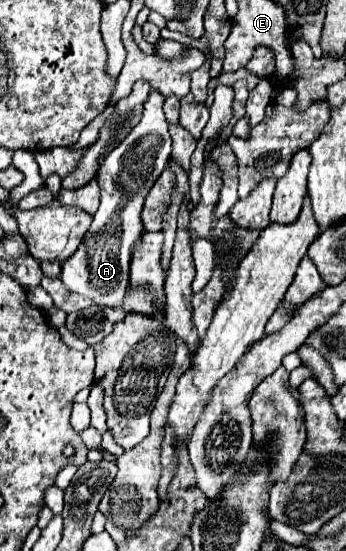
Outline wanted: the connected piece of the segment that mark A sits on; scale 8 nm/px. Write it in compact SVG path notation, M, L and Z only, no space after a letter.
M151 90L151 96L145 102L145 110L143 110L143 118L137 126L137 130L133 130L133 134L129 134L129 138L125 138L125 142L121 142L121 146L117 146L103 162L99 174L97 174L97 182L101 188L101 206L97 210L97 214L93 216L93 224L89 228L89 232L85 234L81 246L77 248L77 252L67 258L61 264L61 282L67 286L67 290L71 292L81 292L83 296L91 298L97 304L105 304L105 306L121 306L123 296L127 292L129 286L129 250L133 246L133 242L139 242L141 234L145 232L141 226L141 206L145 202L145 194L151 190L153 182L161 176L161 172L165 170L165 164L169 162L171 156L171 136L167 130L167 120L163 114L163 96L157 94L155 90Z

